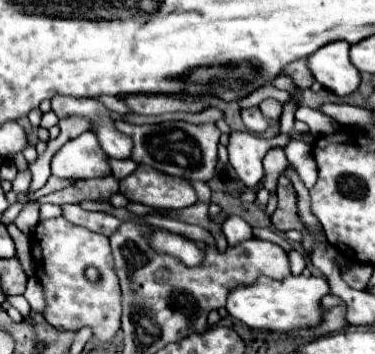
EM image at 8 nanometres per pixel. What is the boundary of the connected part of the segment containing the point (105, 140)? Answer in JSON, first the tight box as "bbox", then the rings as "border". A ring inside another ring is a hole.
{"bbox":[53,97,131,159],"border":[[[53,97],[53,111],[59,119],[77,115],[91,121],[91,131],[97,135],[103,151],[113,159],[129,159],[131,139],[117,131],[115,121],[109,115],[109,109],[97,99],[75,99],[75,97]]]}

